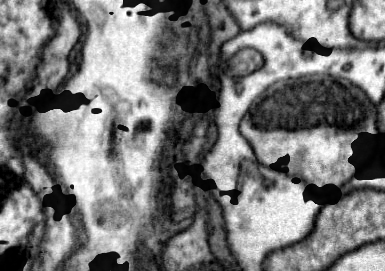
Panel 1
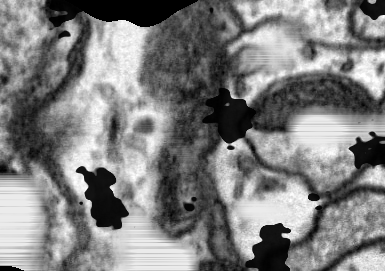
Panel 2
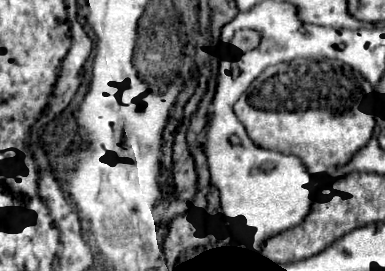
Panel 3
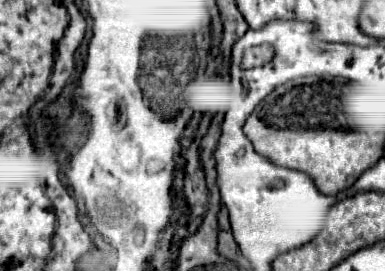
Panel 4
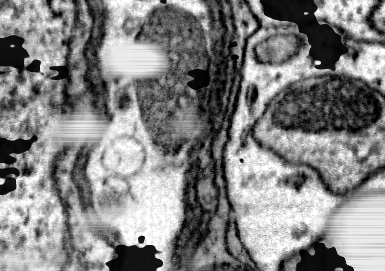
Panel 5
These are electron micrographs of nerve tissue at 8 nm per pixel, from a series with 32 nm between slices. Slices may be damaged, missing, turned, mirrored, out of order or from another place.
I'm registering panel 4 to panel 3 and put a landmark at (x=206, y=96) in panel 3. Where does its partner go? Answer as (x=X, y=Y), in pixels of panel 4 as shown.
(x=213, y=114)

